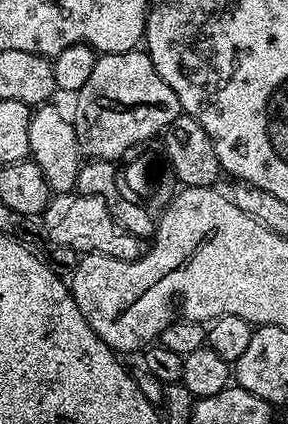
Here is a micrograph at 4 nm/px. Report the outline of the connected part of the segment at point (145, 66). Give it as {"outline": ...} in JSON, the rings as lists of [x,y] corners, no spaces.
{"outline":[[[134,50],[124,52],[123,54],[98,55],[97,61],[95,62],[95,70],[91,70],[91,78],[87,78],[87,83],[75,93],[75,100],[77,100],[77,105],[74,106],[73,112],[71,111],[71,119],[73,121],[73,129],[77,135],[77,147],[81,149],[86,157],[95,160],[120,161],[120,156],[123,155],[124,152],[130,151],[129,153],[132,153],[134,151],[132,148],[135,147],[136,144],[141,144],[144,140],[151,139],[152,136],[160,137],[168,125],[182,113],[179,98],[175,98],[175,90],[171,90],[171,86],[167,86],[167,82],[163,82],[163,78],[159,78],[159,74],[153,68],[153,63],[151,62],[148,52],[144,50]]]}

